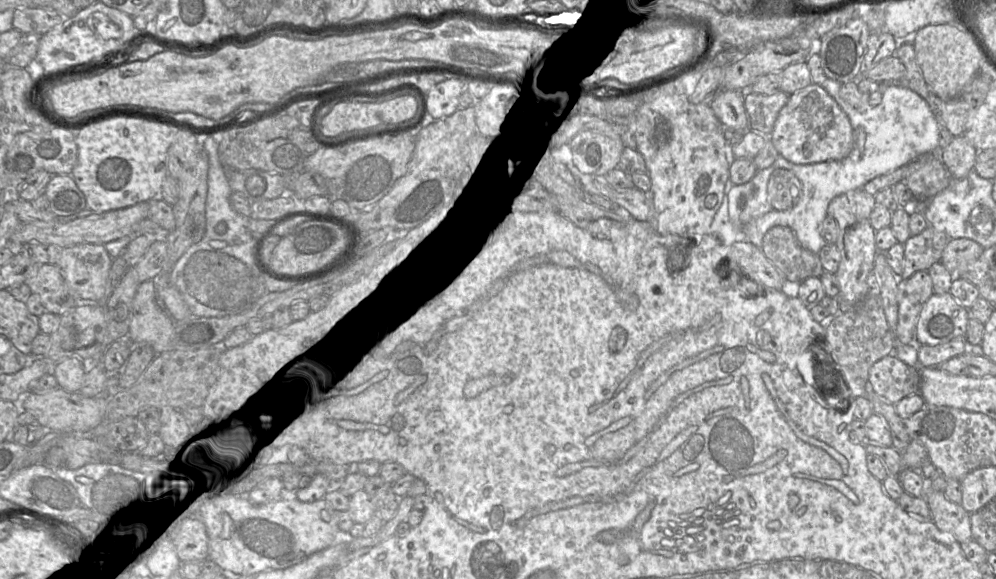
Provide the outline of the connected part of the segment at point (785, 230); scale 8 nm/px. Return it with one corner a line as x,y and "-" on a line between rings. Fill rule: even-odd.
775,226
763,237
761,251
790,286
824,272
818,254
803,248
789,227

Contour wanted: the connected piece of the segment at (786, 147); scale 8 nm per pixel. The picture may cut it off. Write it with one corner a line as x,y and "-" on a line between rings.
811,83
790,94
775,120
771,139
778,154
797,164
813,164
846,158
853,146
848,116
820,85

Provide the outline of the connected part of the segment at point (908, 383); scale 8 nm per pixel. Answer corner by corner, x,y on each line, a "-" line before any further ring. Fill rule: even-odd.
894,354
875,362
869,371
869,388
891,404
919,393
921,375
918,367
899,360

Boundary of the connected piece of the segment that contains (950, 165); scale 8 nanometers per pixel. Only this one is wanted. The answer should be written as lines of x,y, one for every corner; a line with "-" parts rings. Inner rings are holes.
964,135
956,136
951,143
941,150
941,161
952,178
965,178
974,170
977,149

